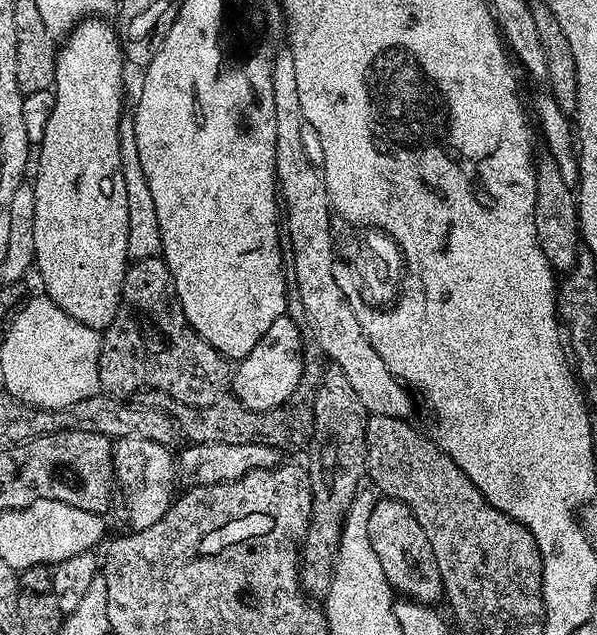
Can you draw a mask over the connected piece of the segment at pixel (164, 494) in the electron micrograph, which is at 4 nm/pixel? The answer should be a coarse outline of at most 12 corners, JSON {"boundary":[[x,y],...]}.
{"boundary":[[115,440],[112,474],[129,528],[173,504],[178,463],[165,444]]}

